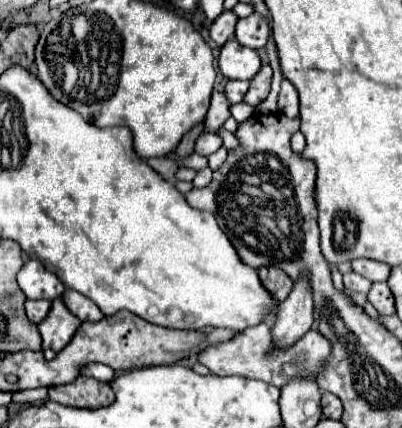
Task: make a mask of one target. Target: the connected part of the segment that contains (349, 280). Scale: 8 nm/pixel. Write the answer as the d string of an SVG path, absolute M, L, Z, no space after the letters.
M350 271L350 273L346 273L346 275L344 275L344 285L346 285L348 289L360 291L360 293L368 293L368 289L370 289L370 285L372 285L372 283L370 283L366 277L362 277L362 275L358 275L358 273Z

